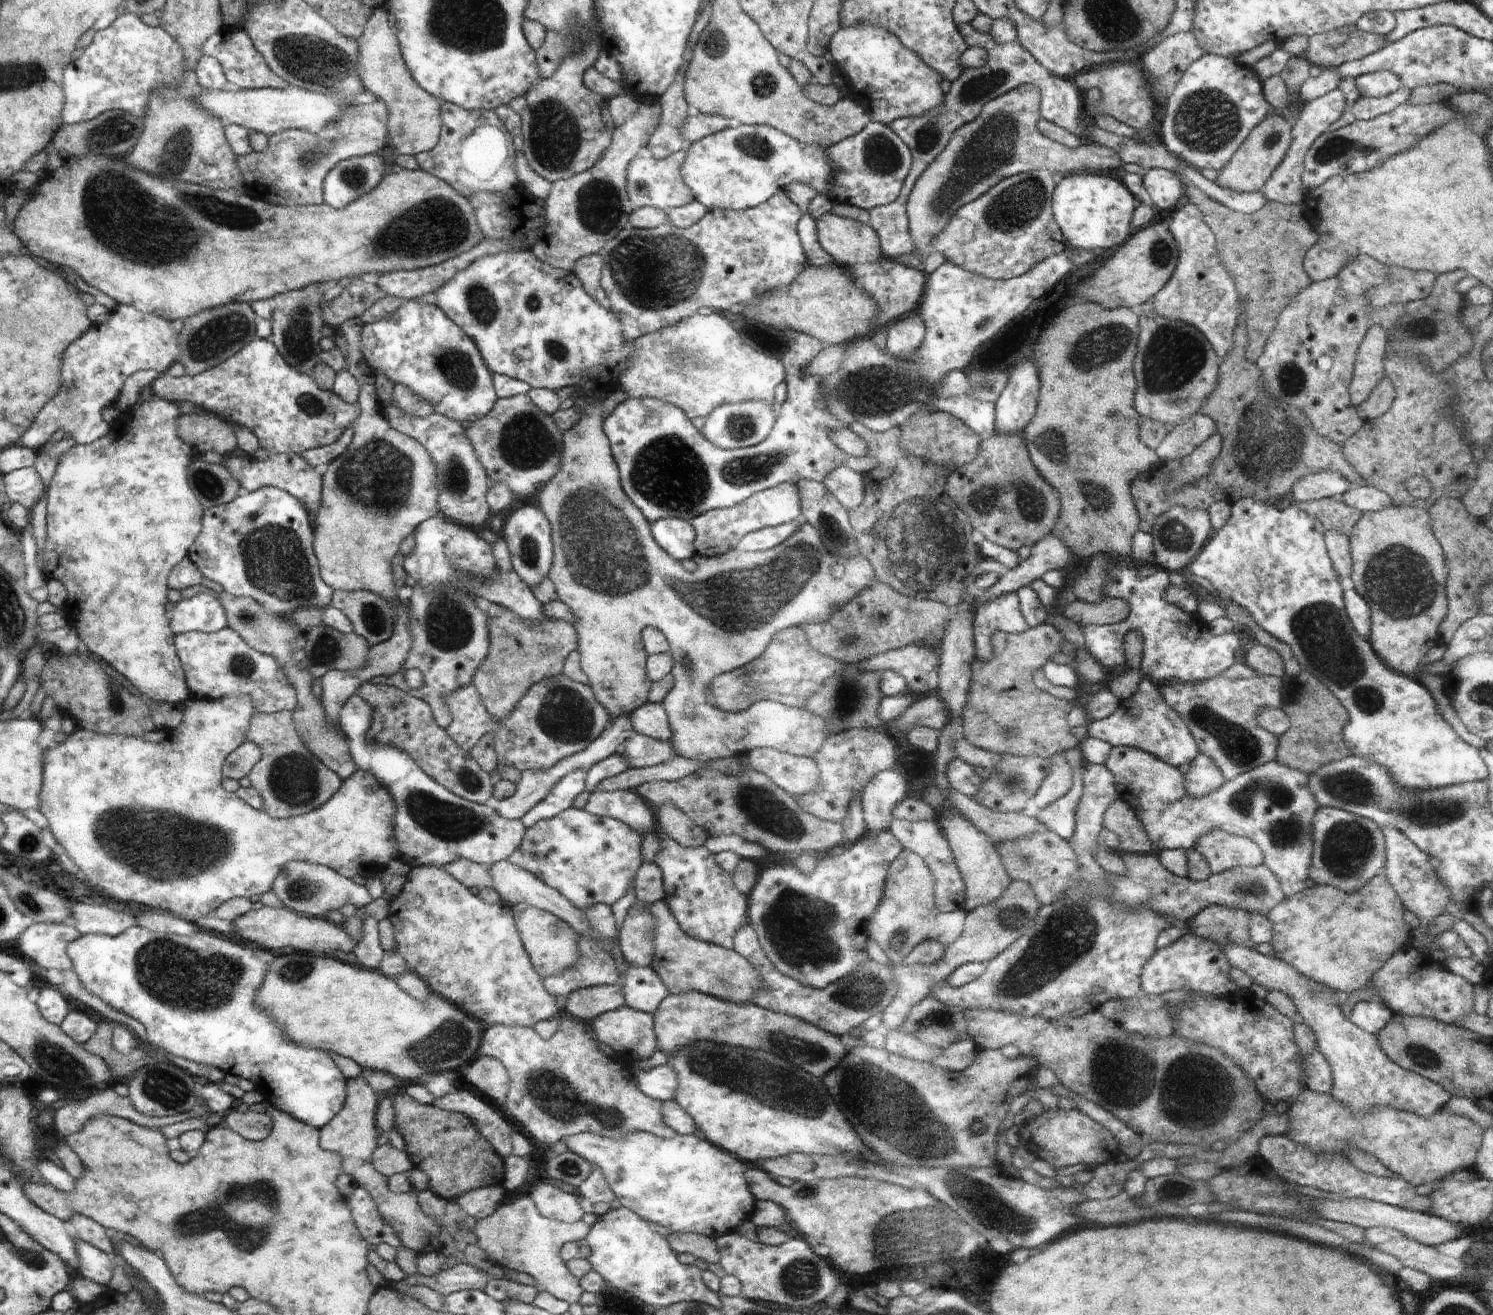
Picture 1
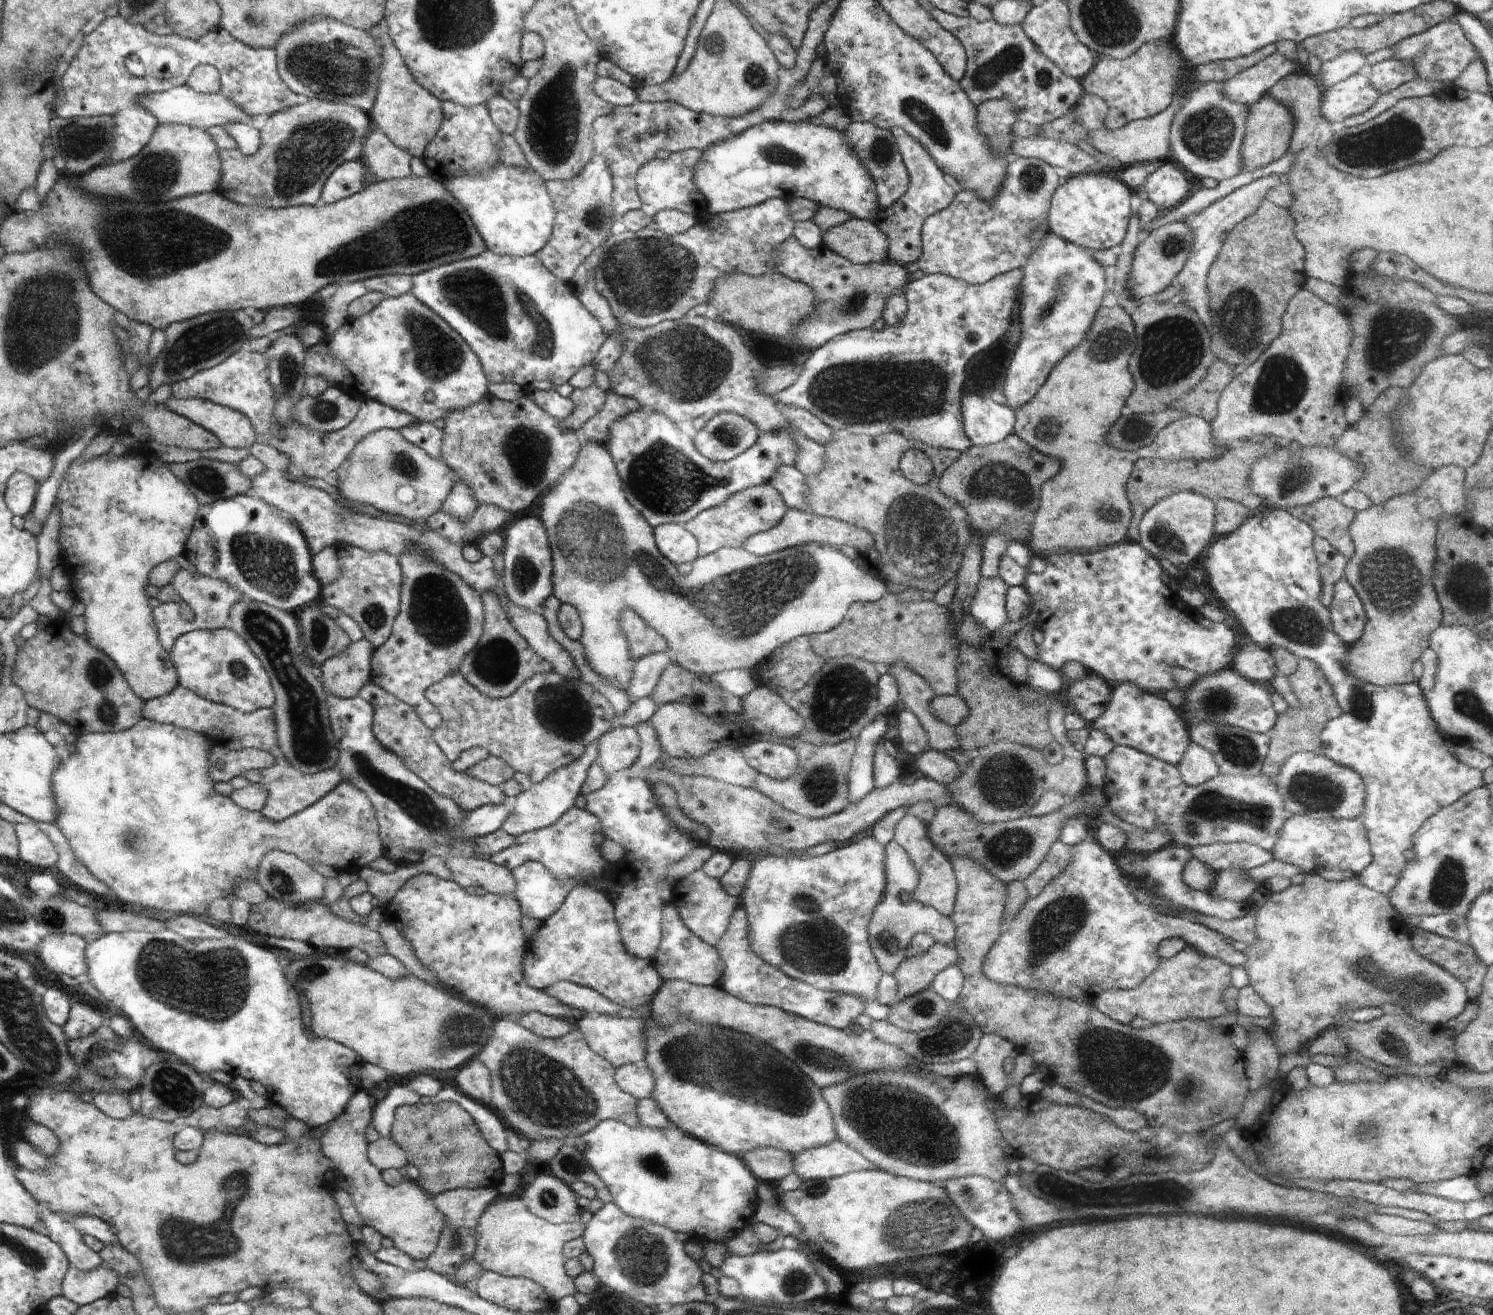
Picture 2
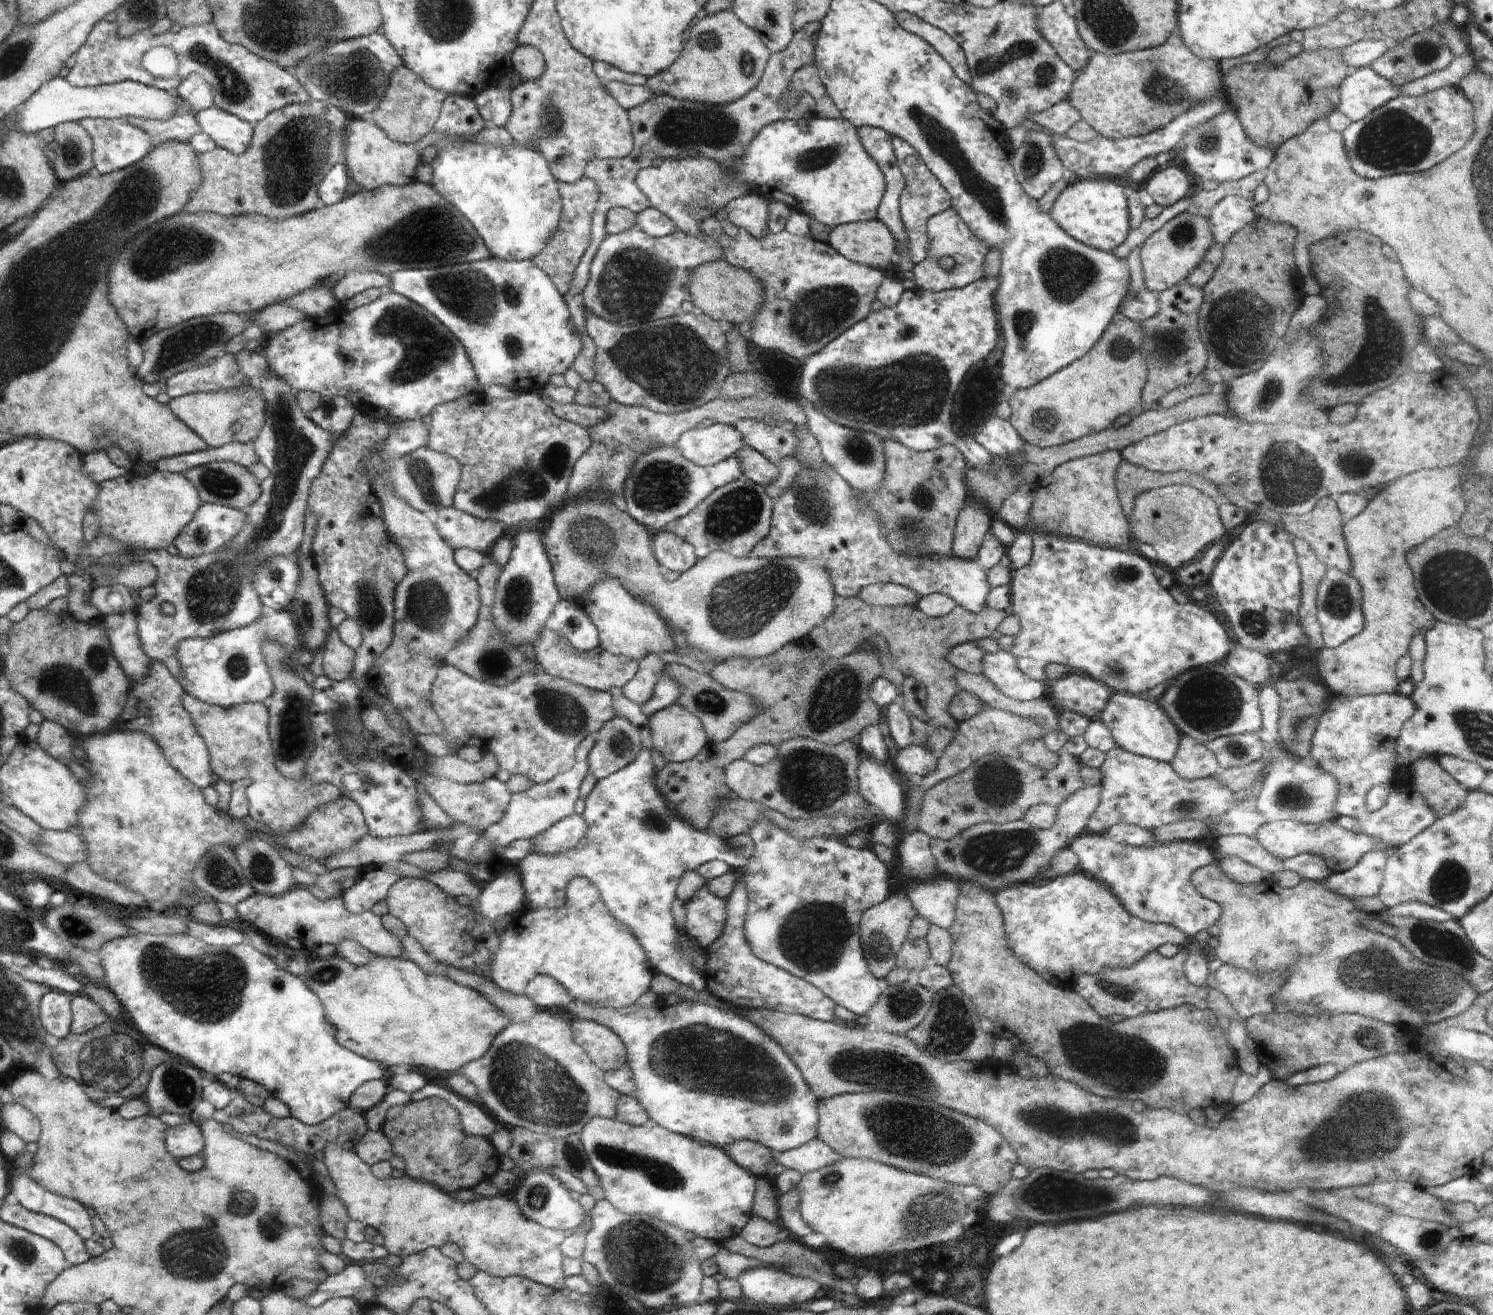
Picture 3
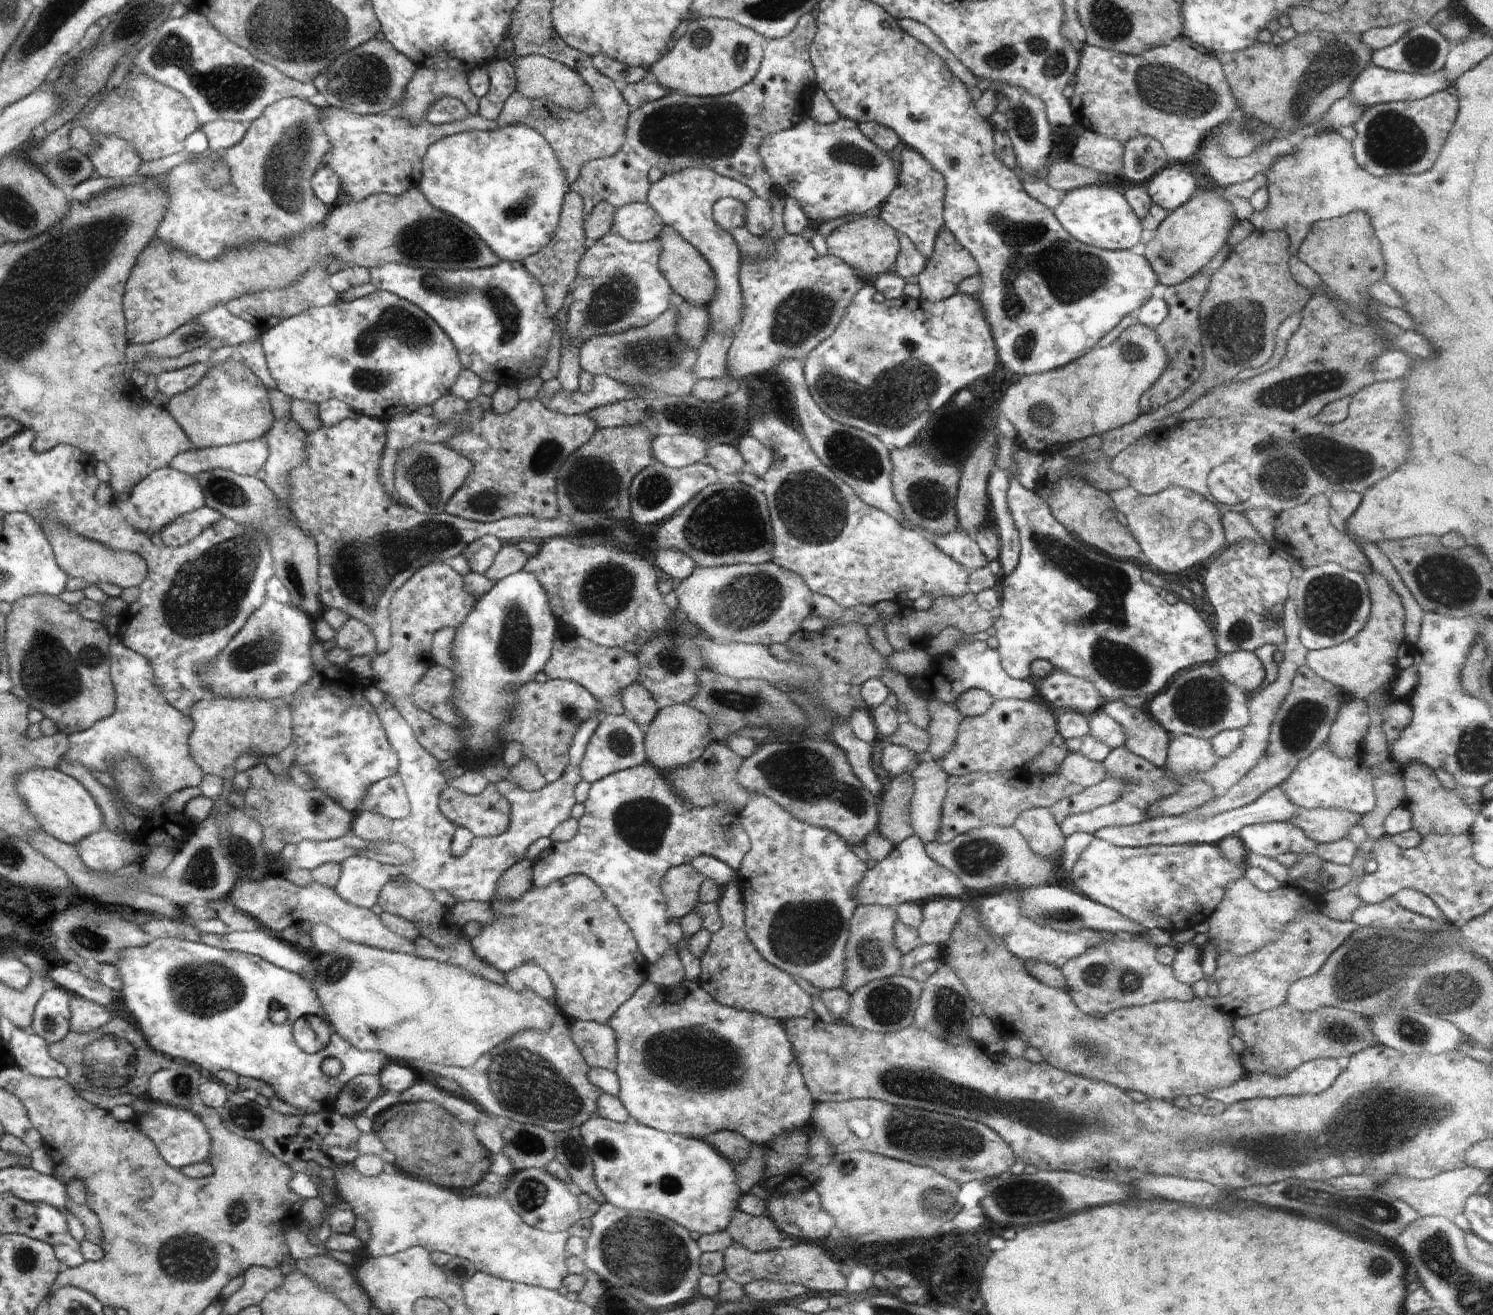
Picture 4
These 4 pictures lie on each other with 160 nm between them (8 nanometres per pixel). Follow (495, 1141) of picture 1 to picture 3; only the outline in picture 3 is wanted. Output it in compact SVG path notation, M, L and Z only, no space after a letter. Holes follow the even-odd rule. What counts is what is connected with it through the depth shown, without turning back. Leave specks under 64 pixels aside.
M427 1083L418 1092L410 1094L412 1101L434 1097L446 1100L459 1112L459 1115L462 1116L463 1130L467 1135L479 1135L489 1138L490 1134L500 1127L482 1106L473 1104L471 1101L456 1095L452 1090L440 1088L436 1084Z

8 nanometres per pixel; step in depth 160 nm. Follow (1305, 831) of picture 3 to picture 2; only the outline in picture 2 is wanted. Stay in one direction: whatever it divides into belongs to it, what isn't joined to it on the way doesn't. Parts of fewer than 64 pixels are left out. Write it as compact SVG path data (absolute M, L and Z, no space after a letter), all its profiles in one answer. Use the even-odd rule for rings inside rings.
M1305 814L1292 815L1284 823L1279 841L1274 845L1272 854L1277 861L1297 866L1302 874L1315 874L1329 881L1358 877L1373 859L1368 831L1359 819L1317 819Z

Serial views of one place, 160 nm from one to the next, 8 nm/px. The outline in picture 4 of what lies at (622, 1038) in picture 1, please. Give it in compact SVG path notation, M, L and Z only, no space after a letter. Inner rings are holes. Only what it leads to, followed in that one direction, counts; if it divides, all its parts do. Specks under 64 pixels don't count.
M570 1021L571 1038L590 1067L615 1071L617 1038L611 1026L594 1021Z

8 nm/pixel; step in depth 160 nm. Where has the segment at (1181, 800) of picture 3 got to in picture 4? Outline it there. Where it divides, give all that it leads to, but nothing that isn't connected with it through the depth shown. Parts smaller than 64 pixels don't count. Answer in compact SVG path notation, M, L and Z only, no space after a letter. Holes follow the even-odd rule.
M1118 747L1111 749L1108 756L1101 762L1104 765L1104 770L1107 772L1108 777L1113 779L1120 779L1124 781L1123 789L1119 794L1119 797L1108 804L1096 807L1094 810L1088 811L1087 813L1071 814L1058 823L1062 834L1067 837L1074 833L1088 833L1093 835L1097 830L1109 826L1122 826L1122 825L1135 825L1144 822L1149 819L1149 806L1162 797L1170 797L1173 795L1182 784L1178 784L1174 779L1165 777L1165 772L1161 767L1154 766L1151 762L1148 762L1145 758L1140 758L1137 754L1130 752L1126 747Z

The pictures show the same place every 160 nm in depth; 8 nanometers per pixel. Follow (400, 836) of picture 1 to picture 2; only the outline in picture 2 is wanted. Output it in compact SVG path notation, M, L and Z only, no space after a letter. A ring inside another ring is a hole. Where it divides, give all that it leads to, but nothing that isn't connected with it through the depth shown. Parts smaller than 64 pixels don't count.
M359 695L343 699L326 696L331 724L339 757L338 770L344 780L363 790L378 815L379 834L384 855L397 864L419 863L428 857L491 857L515 845L515 837L498 829L479 837L463 837L463 824L468 812L452 798L438 794L424 779L412 771L395 751L385 747L374 735L375 709Z

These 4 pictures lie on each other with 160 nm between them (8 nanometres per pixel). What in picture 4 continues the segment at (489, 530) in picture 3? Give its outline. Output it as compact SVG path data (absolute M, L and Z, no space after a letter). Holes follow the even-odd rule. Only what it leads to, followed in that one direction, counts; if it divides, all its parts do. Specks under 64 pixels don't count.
M484 535L478 541L472 541L463 550L472 572L486 574L487 570L495 562L498 552L503 548L504 543L494 535Z

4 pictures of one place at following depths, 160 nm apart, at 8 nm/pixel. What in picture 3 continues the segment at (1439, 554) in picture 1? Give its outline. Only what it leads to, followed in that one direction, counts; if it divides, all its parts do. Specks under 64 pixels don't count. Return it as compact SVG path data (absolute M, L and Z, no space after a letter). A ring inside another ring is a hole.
M1444 468L1444 470L1418 470L1416 473L1406 474L1385 485L1369 499L1366 508L1348 523L1342 524L1342 535L1346 542L1350 559L1352 560L1351 576L1354 576L1362 590L1362 613L1365 626L1362 632L1334 649L1322 648L1312 654L1313 669L1320 678L1320 682L1332 695L1338 696L1370 696L1376 694L1397 693L1400 680L1396 677L1398 660L1409 654L1410 640L1416 634L1425 634L1430 630L1435 619L1418 600L1412 570L1406 562L1406 554L1419 546L1420 542L1436 536L1442 528L1450 528L1454 522L1460 520L1464 512L1462 488L1460 488L1460 468Z

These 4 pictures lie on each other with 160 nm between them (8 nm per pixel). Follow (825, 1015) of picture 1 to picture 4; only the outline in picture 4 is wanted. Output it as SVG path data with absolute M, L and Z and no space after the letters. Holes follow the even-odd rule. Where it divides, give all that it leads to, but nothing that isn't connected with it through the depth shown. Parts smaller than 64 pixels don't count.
M730 880L724 886L717 902L722 918L722 928L711 936L711 944L701 960L700 978L697 980L716 1002L726 1006L758 1013L777 1020L792 1017L815 1017L812 998L794 979L783 970L769 963L748 940L745 931L746 903L744 892L737 880Z

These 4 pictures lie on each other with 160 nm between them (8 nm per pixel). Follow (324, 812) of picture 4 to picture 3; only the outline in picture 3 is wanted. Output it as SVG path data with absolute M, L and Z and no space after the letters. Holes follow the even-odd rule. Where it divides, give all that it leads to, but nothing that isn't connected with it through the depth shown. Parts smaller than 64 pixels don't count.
M185 693L183 708L191 715L204 743L210 748L211 766L218 780L232 783L239 779L249 779L252 782L247 789L249 816L268 826L278 837L298 830L304 826L304 822L309 821L312 814L324 810L324 806L330 806L341 796L342 792L332 784L288 779L278 772L270 739L267 703L242 702L223 708L201 702Z

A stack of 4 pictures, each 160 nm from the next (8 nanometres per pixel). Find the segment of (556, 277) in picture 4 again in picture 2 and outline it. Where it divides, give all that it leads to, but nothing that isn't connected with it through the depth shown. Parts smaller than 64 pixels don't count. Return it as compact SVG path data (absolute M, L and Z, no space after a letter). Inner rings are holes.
M595 154L582 172L567 181L546 180L557 212L550 240L535 255L552 274L572 282L578 268L592 251L608 238L613 214L615 185L611 163L603 154Z

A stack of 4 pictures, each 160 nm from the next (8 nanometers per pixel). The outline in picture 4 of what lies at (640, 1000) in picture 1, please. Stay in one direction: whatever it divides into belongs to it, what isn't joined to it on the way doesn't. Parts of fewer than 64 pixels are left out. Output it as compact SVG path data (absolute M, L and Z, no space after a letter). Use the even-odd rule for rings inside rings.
M571 875L545 887L533 886L518 900L500 901L494 898L490 905L494 920L482 925L482 932L471 939L474 956L504 975L526 963L535 964L545 970L556 989L556 1004L569 1021L594 1021L606 1025L619 1006L630 1000L639 986L648 981L650 963L639 950L631 927L623 921L616 906L589 876Z

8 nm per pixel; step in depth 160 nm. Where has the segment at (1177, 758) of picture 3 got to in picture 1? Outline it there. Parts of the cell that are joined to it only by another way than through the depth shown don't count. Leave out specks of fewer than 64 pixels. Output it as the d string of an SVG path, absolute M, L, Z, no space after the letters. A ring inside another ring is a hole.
M1202 753L1184 770L1184 776L1185 789L1194 799L1218 790L1227 781L1215 762Z

